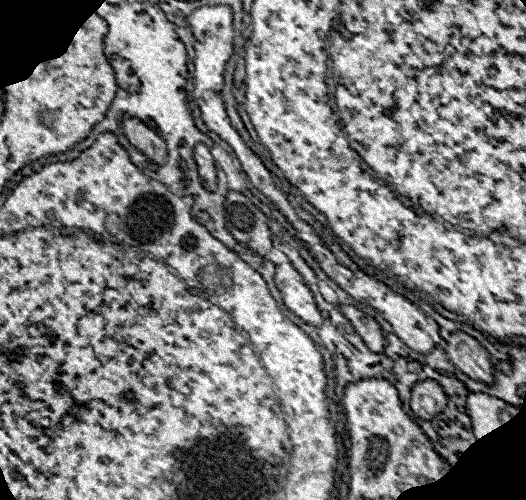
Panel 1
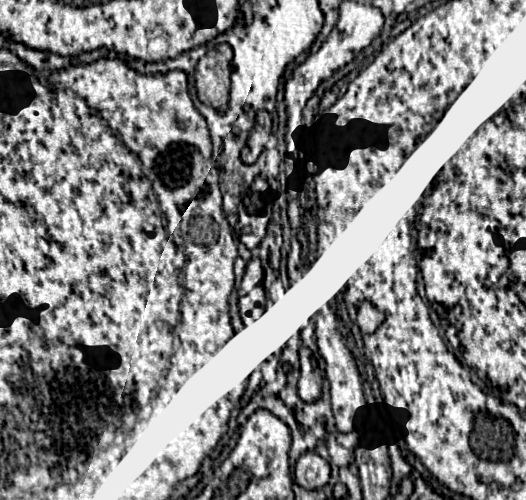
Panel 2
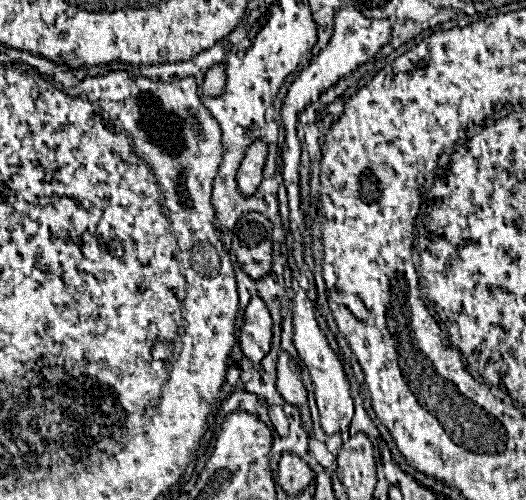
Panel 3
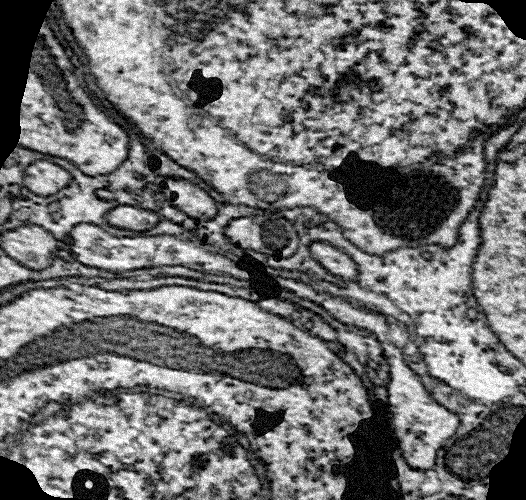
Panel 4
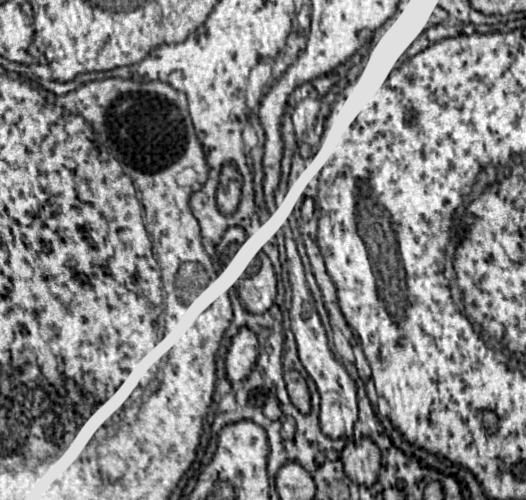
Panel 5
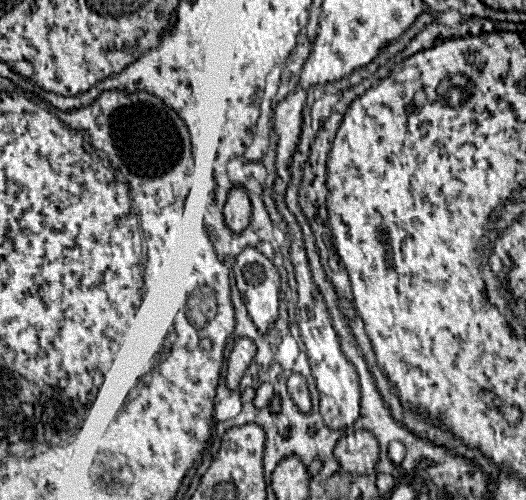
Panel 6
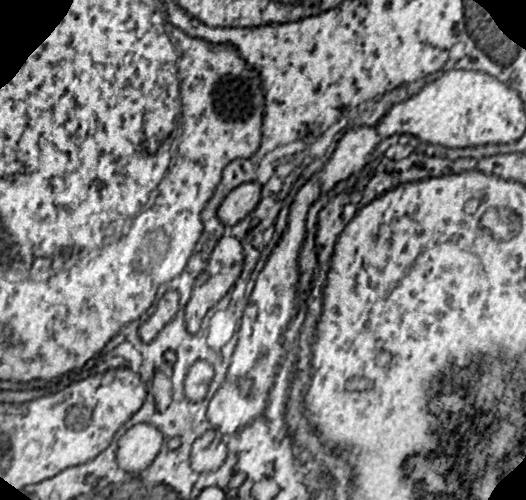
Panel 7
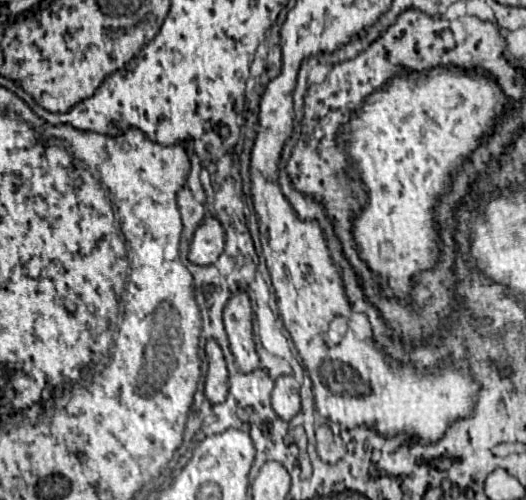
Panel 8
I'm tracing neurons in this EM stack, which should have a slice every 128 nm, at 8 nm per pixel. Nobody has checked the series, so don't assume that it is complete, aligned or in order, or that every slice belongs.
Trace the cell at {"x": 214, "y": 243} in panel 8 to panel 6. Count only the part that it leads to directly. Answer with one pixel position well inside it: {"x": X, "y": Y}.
{"x": 238, "y": 210}

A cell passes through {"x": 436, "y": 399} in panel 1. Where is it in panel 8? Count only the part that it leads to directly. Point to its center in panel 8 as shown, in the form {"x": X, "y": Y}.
{"x": 271, "y": 487}

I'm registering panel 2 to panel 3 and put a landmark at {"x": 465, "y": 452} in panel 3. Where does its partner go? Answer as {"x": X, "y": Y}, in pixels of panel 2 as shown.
{"x": 477, "y": 449}

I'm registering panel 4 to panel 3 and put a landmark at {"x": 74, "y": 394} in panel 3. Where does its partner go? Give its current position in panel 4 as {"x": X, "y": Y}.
{"x": 212, "y": 18}

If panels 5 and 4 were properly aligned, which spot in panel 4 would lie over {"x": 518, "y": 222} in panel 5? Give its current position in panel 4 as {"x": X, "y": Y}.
{"x": 185, "y": 491}

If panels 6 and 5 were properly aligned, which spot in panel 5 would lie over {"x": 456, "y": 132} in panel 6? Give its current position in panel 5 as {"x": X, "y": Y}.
{"x": 452, "y": 134}

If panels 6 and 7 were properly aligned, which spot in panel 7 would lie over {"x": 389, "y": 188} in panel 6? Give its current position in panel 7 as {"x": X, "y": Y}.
{"x": 395, "y": 266}

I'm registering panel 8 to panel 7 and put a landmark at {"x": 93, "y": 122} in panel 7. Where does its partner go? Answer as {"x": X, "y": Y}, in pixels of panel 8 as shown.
{"x": 50, "y": 247}

